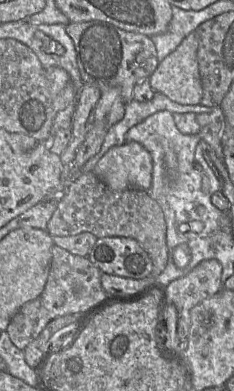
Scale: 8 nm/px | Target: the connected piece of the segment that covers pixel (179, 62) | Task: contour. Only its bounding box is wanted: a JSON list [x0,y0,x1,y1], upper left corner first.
[149,31,203,105]

